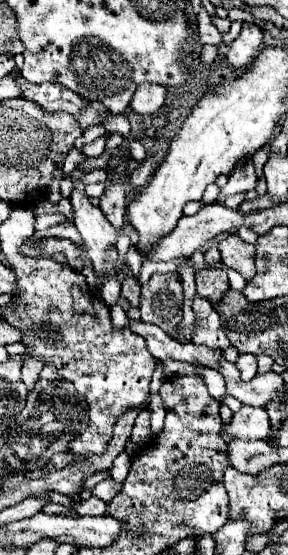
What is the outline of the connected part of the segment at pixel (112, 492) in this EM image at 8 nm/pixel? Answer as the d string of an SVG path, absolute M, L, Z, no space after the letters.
M104 480L104 482L100 482L100 484L96 484L92 488L92 494L98 496L100 500L108 502L108 500L112 500L112 496L116 496L116 492L120 492L120 488L122 488L120 482L116 482L116 480Z

